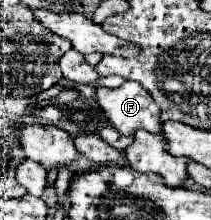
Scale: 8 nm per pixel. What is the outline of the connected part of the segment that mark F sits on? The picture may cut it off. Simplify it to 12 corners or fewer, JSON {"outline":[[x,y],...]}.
{"outline":[[141,84],[97,88],[113,128],[161,134],[161,108]]}

